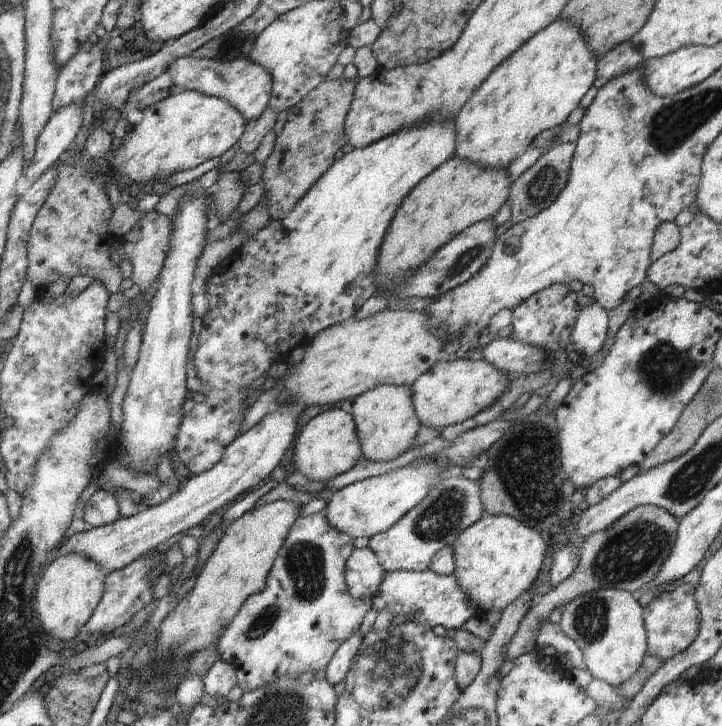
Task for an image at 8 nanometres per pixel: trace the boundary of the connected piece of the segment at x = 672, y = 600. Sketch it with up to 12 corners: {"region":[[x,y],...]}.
{"region":[[686,583],[643,608],[648,655],[668,660],[696,640]]}

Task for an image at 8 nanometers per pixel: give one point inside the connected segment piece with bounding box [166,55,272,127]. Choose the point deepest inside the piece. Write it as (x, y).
(246, 86)

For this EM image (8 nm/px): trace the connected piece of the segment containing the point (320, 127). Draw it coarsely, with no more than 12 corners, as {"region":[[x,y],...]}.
{"region":[[322,81],[297,102],[263,162],[281,219],[349,142],[355,89]]}

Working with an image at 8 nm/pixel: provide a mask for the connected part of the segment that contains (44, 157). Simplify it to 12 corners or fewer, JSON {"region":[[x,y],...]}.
{"region":[[85,98],[54,110],[23,169],[40,176],[82,128]]}

